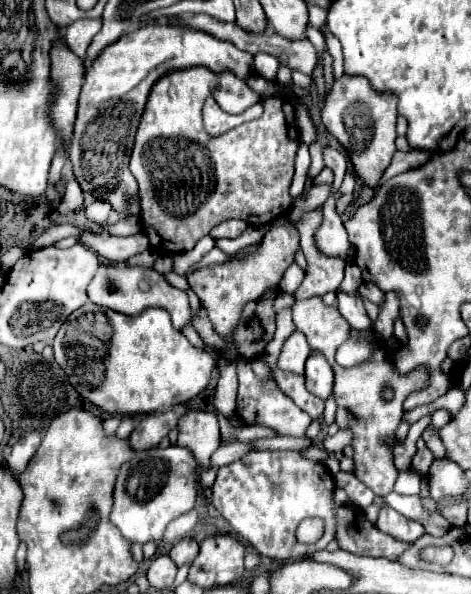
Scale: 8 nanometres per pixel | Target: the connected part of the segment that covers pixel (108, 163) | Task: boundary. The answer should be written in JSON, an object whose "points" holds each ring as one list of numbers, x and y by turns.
{"points":[[169,24,139,28,101,50,89,72,85,72,69,152,75,178,85,194,109,202,119,214,127,214,131,200,139,196,137,180,129,172,129,156,149,90,169,70,191,66,207,66,213,72,229,68,239,78,247,78,253,74,253,56,207,32]]}

